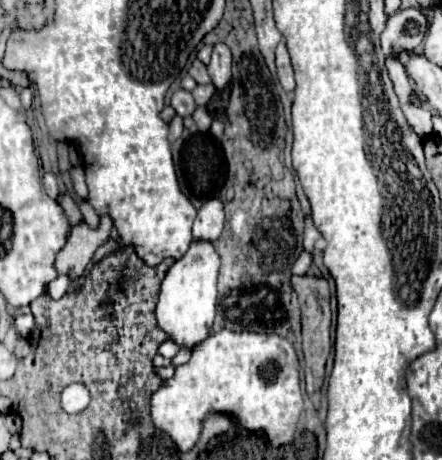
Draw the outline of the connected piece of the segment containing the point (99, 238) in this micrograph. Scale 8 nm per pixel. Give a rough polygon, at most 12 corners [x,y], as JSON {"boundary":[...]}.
{"boundary":[[113,222],[75,224],[55,260],[57,272],[79,278]]}

